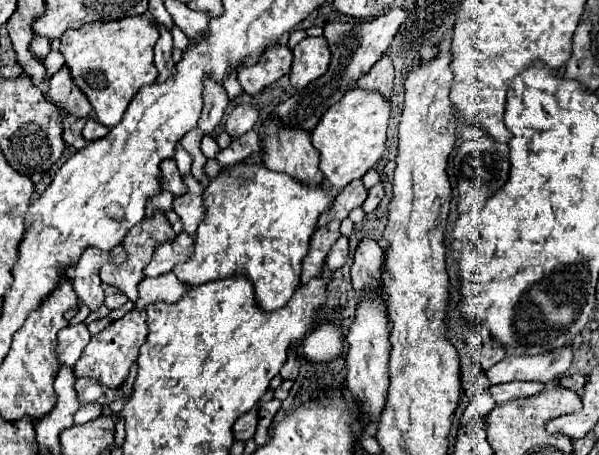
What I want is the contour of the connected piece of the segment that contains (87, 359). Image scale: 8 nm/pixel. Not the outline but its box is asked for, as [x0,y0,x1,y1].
[74,310,148,388]

